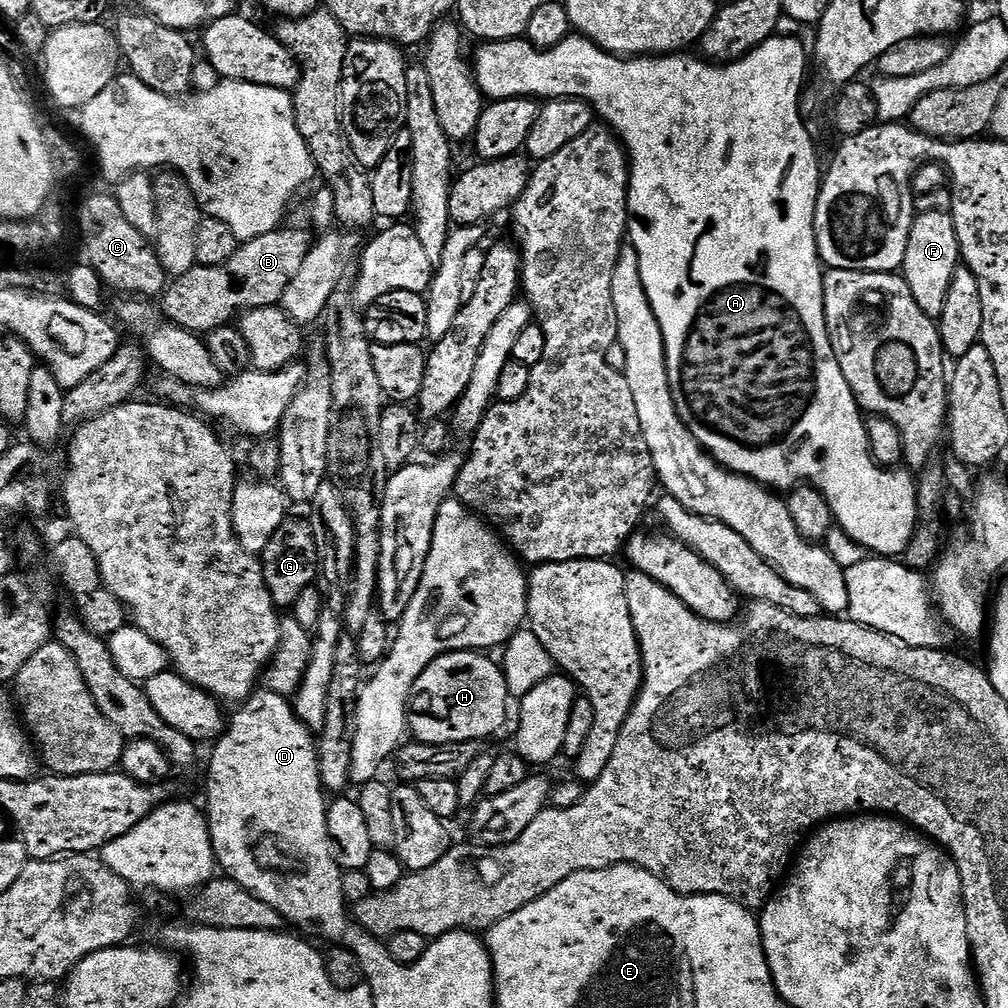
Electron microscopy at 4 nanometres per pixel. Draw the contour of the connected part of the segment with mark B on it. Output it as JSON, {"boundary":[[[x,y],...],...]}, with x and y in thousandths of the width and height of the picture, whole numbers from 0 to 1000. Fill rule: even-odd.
{"boundary":[[[279,224],[268,232],[260,232],[251,238],[241,239],[232,256],[228,256],[228,260],[220,260],[220,264],[195,262],[194,265],[185,268],[185,272],[174,275],[163,288],[162,316],[166,320],[184,325],[186,329],[205,331],[217,325],[227,324],[235,314],[248,308],[275,305],[282,297],[284,284],[288,284],[288,280],[292,280],[293,274],[296,273],[296,268],[300,268],[300,260],[312,241],[311,231],[305,225],[302,225],[303,227],[286,225]]]}

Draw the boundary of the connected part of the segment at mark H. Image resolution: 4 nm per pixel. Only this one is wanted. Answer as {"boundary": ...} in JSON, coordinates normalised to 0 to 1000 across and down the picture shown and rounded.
{"boundary":[[[475,646],[443,647],[435,652],[430,659],[423,661],[411,677],[409,688],[405,691],[405,722],[414,735],[419,738],[461,738],[463,734],[480,736],[504,714],[504,694],[506,688],[500,672],[500,664],[487,655],[487,650]]]}

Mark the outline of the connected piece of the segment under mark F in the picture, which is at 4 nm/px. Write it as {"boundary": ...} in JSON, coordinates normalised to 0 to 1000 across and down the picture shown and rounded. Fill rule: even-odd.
{"boundary":[[[944,210],[915,211],[906,217],[903,224],[903,236],[899,240],[899,252],[895,263],[897,279],[903,284],[903,292],[911,304],[920,313],[931,315],[935,312],[935,304],[938,304],[938,288],[942,288],[942,276],[946,276],[946,268],[953,265],[954,255],[952,252],[952,234],[944,219]]]}

